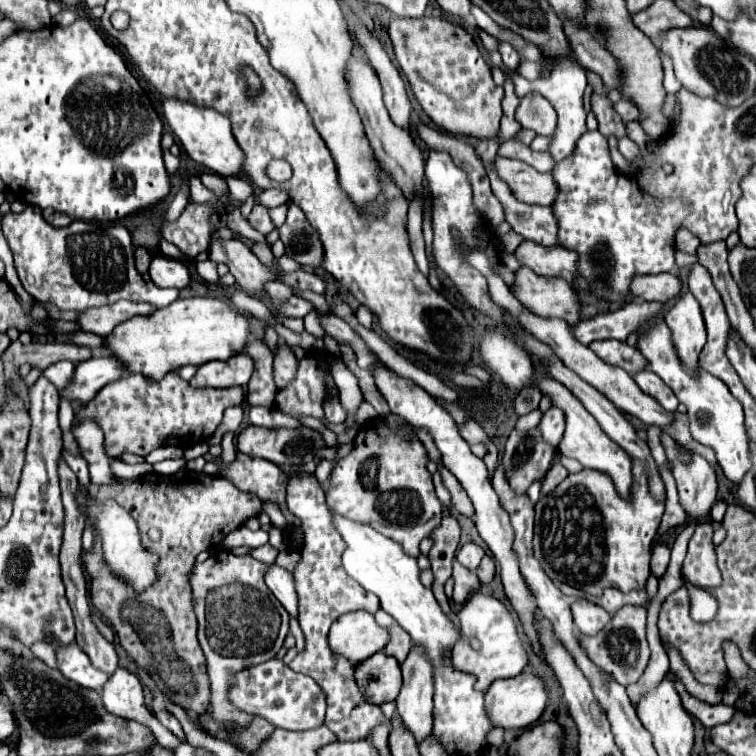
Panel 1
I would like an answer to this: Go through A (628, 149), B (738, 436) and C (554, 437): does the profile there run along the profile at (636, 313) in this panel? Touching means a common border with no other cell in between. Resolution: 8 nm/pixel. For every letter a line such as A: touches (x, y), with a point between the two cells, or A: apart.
A: apart
B: touches (646, 324)
C: apart

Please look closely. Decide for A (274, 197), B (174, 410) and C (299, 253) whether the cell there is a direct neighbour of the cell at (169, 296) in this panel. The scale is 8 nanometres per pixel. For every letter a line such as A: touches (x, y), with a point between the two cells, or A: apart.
A: apart
B: apart
C: apart

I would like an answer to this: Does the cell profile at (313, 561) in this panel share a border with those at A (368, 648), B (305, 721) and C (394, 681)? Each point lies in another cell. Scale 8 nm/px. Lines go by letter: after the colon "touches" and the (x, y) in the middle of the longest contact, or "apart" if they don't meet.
A: touches (329, 630)
B: touches (316, 684)
C: touches (361, 690)

